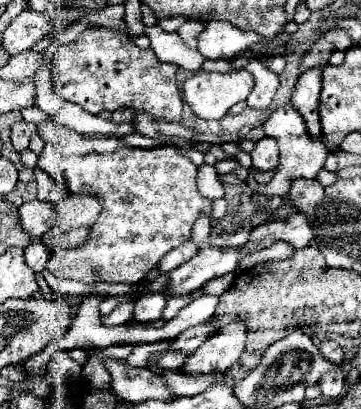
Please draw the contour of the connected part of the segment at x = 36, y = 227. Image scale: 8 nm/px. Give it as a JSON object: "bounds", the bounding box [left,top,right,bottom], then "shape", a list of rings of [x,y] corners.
{"bounds":[19,200,55,240],"shape":[[[37,200],[25,202],[19,206],[19,222],[21,228],[29,234],[29,238],[35,240],[41,234],[45,234],[47,228],[51,228],[51,224],[55,224],[55,208]]]}

